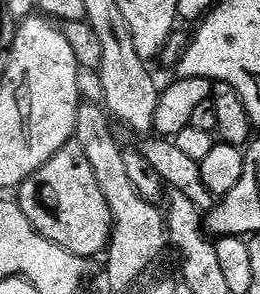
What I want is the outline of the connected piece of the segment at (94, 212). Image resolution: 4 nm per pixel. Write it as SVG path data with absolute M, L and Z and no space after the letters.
M77 141L66 143L60 153L40 168L32 177L23 181L16 191L16 202L24 213L24 217L36 229L36 233L43 235L48 241L68 249L68 253L79 255L87 261L93 260L93 255L101 256L110 246L110 238L114 232L112 209L108 209L108 201L96 181L96 173L92 171L92 164L88 161L88 153Z

